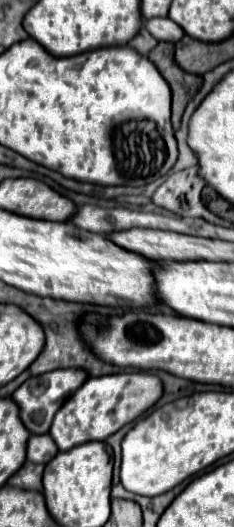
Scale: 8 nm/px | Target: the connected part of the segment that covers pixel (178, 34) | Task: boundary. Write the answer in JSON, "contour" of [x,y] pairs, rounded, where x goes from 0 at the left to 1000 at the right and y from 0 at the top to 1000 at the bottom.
{"contour":[[[667,32],[667,36],[632,36],[624,40],[624,55],[641,59],[641,66],[658,66],[658,74],[675,78],[761,78],[786,70],[778,51],[761,51],[726,32]]]}

